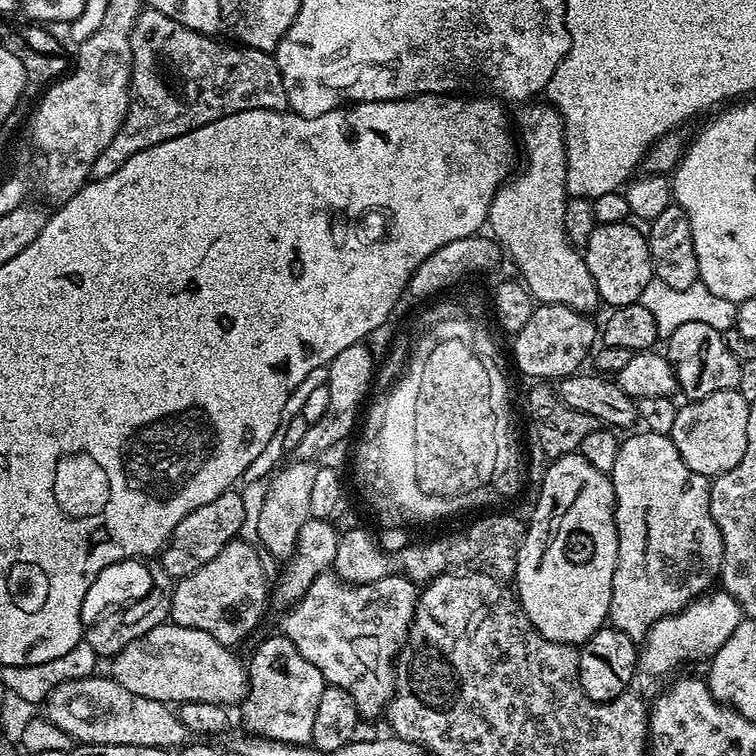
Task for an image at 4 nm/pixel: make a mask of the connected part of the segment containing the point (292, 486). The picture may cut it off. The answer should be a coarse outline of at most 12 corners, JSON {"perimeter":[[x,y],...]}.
{"perimeter":[[293,459],[268,484],[256,536],[287,561],[310,517],[318,464]]}

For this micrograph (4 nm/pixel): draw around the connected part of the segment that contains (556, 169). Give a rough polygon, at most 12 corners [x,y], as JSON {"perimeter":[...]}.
{"perimeter":[[515,117],[522,163],[487,227],[541,304],[602,304],[566,234],[564,118]]}

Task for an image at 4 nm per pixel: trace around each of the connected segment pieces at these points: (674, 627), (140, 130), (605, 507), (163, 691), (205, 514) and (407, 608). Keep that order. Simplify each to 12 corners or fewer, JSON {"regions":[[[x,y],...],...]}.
{"regions":[[[709,591],[654,622],[637,667],[660,676],[711,661],[745,614]],[[150,7],[93,180],[242,110],[288,108],[272,52]],[[557,456],[514,591],[547,640],[608,620],[618,562],[611,475]],[[165,622],[111,657],[130,694],[236,706],[245,661]],[[229,490],[190,510],[158,561],[194,574],[241,535],[244,500]],[[403,574],[314,578],[282,635],[344,688],[387,709],[416,613]]]}

